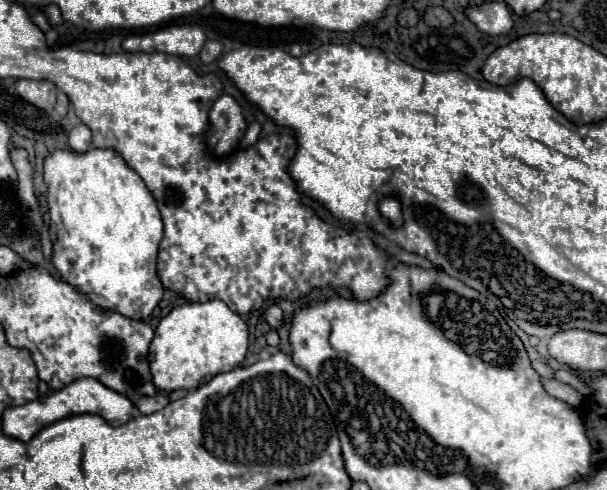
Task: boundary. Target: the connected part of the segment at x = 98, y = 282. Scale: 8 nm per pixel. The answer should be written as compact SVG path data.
M55 148L45 156L43 168L51 216L49 236L53 242L53 264L61 278L85 292L93 304L101 308L135 320L147 318L163 296L163 284L157 276L157 248L163 238L163 222L141 176L115 148L89 148L87 152Z

